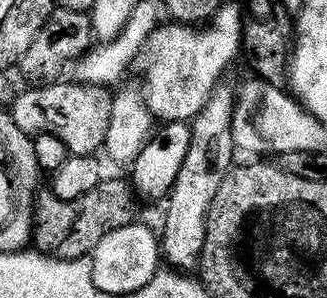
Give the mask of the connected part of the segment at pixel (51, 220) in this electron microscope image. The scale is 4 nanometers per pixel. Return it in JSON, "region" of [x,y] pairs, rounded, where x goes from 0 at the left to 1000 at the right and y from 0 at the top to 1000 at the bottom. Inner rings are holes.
{"region":[[[324,591],[266,654],[242,668],[180,668],[156,641],[110,654],[101,691],[98,819],[162,862],[223,866],[281,852],[284,832],[339,775],[398,752],[407,728],[413,638],[391,604]]]}

